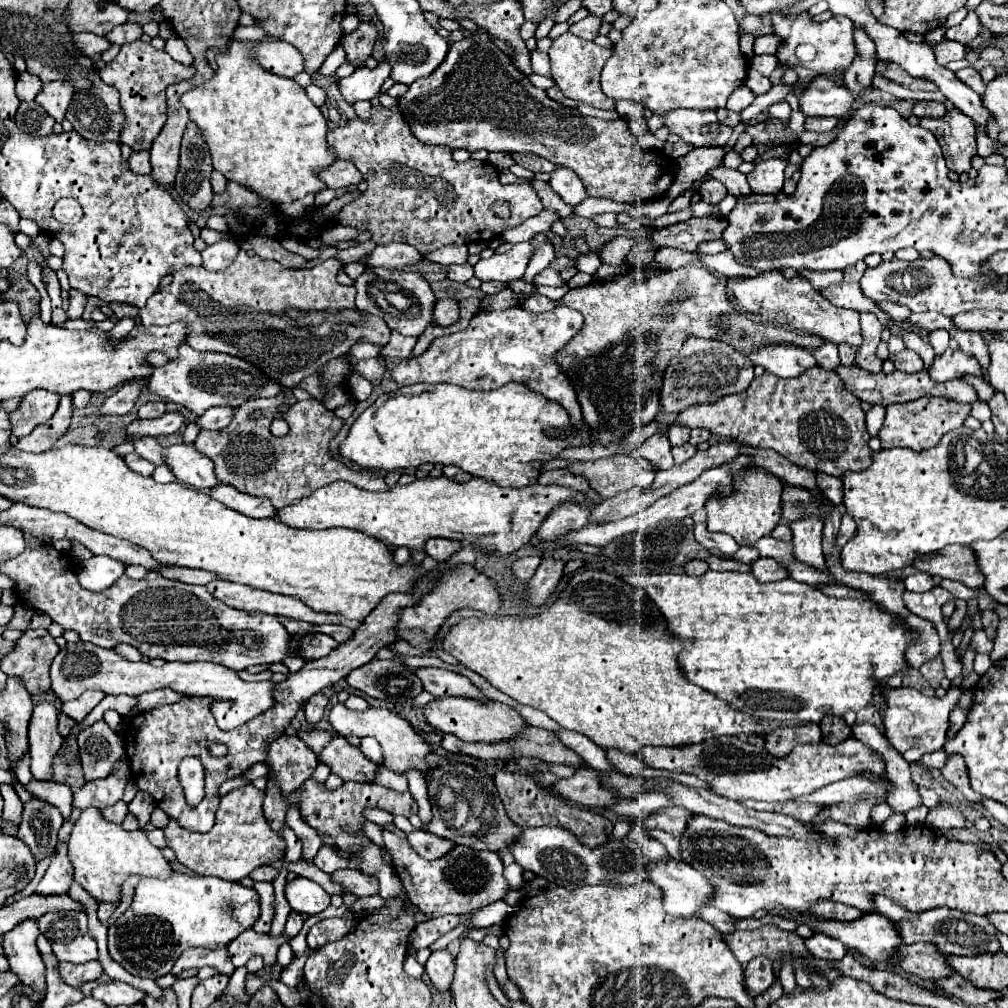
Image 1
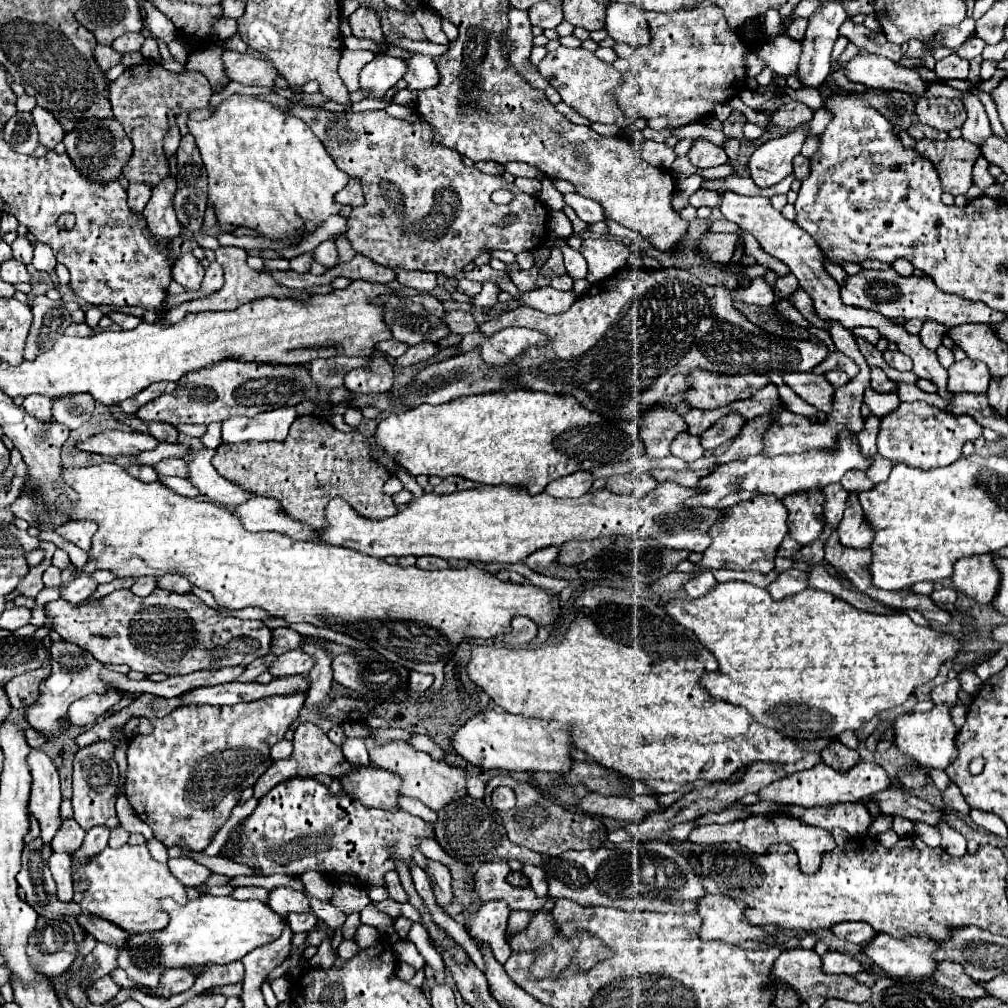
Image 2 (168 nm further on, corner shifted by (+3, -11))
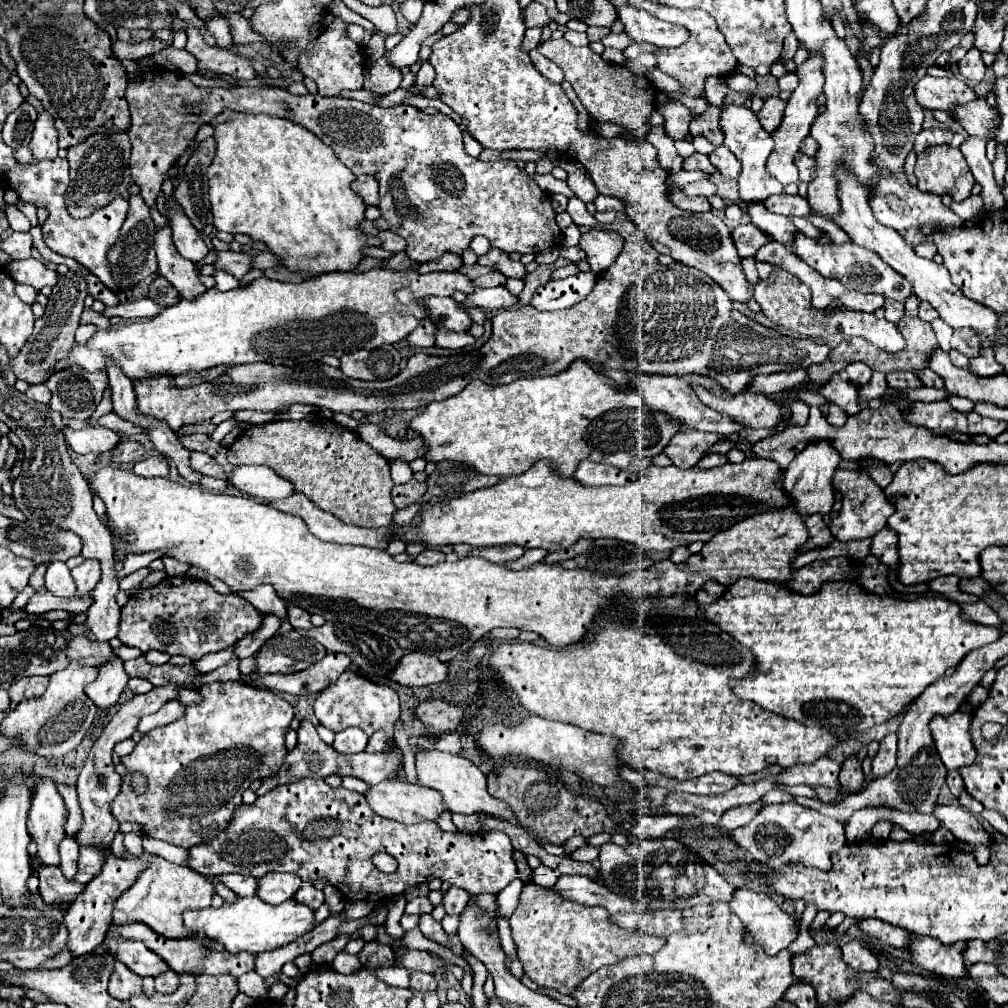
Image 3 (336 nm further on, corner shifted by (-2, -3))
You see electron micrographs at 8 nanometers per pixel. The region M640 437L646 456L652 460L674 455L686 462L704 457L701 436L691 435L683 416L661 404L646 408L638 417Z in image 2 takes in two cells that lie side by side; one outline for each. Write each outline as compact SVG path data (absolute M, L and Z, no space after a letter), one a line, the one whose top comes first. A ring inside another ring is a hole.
M661 404L646 408L636 420L646 456L652 460L669 456L673 439L688 430L682 415Z
M688 431L677 435L670 445L670 453L686 462L693 462L704 457L706 449L703 448L701 436L691 435Z

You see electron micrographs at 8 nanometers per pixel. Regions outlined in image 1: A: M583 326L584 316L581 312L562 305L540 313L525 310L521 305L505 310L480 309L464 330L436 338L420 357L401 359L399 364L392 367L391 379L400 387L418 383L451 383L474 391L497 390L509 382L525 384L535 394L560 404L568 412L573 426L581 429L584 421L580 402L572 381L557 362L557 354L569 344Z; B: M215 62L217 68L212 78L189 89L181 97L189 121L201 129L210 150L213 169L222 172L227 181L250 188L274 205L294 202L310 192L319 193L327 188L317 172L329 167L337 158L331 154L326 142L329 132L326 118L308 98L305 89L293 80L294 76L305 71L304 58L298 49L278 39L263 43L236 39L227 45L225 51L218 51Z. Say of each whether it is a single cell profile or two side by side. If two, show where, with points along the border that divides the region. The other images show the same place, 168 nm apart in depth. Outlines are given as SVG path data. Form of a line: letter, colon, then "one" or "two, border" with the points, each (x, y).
A: one
B: two, border (261, 43), (256, 48), (256, 58), (259, 63), (273, 73), (292, 78)

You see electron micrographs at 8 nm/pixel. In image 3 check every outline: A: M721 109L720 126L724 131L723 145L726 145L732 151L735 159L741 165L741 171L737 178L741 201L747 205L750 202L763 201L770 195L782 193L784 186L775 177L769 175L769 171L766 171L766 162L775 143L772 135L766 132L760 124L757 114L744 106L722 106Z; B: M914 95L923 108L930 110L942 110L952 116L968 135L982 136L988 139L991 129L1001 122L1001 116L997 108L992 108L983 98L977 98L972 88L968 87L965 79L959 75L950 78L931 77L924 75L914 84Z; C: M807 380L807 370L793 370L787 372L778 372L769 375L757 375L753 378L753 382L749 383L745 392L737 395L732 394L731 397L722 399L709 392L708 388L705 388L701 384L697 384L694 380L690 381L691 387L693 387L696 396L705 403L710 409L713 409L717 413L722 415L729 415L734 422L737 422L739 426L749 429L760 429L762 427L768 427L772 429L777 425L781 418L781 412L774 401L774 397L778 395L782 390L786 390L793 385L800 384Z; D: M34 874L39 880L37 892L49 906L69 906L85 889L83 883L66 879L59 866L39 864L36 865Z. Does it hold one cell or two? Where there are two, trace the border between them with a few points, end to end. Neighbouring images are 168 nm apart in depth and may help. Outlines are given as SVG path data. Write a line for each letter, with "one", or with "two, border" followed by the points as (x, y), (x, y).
A: one
B: two, border (977, 98), (965, 103), (957, 103), (950, 110), (950, 114)
C: two, border (745, 392), (760, 392), (773, 397)
D: one

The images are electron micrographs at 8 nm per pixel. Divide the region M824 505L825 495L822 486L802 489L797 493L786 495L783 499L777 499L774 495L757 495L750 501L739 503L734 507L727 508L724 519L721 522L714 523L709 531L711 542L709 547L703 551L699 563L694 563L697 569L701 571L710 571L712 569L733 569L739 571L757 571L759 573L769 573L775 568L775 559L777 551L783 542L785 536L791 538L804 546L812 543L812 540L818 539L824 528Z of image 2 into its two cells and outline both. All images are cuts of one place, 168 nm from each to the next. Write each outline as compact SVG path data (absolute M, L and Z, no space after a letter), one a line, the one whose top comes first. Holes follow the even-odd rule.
M822 486L802 489L780 500L788 511L788 535L802 546L818 539L825 524Z
M757 495L750 501L727 508L724 519L711 526L709 547L703 551L699 563L694 565L703 572L733 569L767 574L774 570L777 551L788 533L788 511L781 500L774 495Z

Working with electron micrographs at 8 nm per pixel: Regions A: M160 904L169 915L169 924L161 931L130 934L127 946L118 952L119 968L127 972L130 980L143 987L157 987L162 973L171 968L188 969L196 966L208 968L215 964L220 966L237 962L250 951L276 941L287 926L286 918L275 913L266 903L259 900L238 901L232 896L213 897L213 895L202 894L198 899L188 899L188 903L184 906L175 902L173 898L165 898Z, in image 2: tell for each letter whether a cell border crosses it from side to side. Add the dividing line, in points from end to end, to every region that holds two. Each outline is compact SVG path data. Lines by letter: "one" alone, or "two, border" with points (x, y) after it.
A: one

